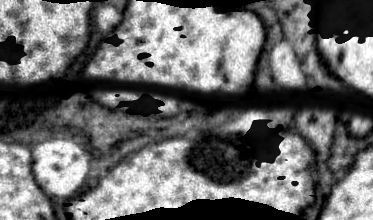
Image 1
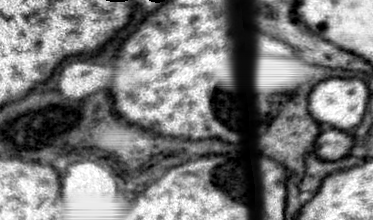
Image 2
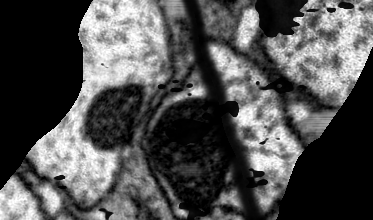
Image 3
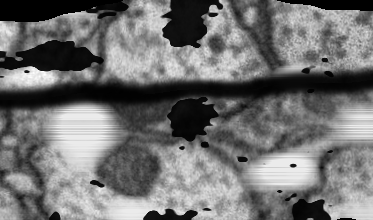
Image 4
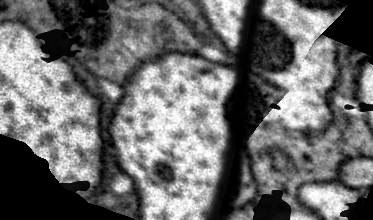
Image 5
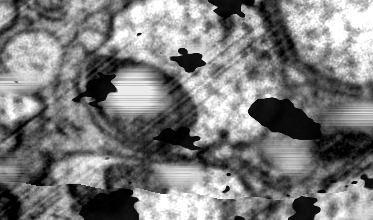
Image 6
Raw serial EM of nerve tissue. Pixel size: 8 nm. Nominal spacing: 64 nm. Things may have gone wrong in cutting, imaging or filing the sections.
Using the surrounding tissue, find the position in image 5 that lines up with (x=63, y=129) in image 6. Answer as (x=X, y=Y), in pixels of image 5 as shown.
(x=292, y=159)

